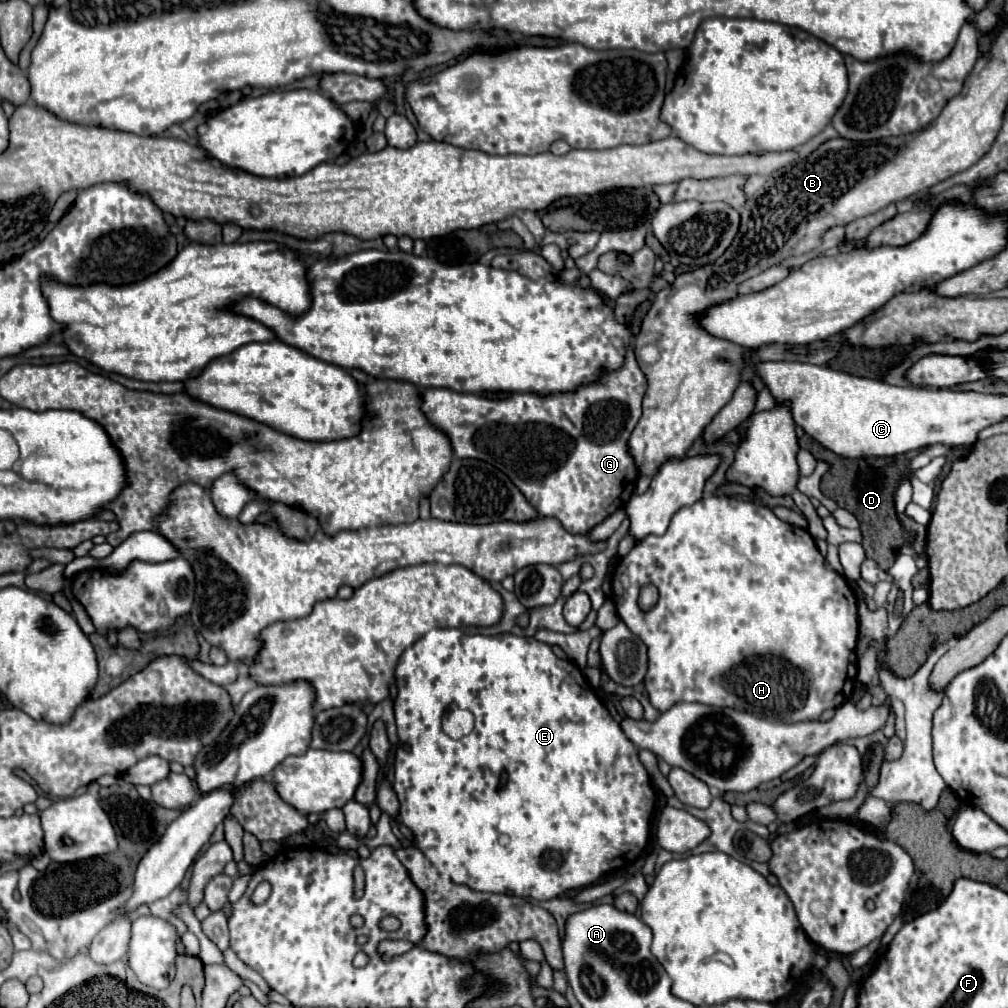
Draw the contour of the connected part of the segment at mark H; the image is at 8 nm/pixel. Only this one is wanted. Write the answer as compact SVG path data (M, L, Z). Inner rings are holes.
M705 495L697 503L679 509L665 535L647 535L643 537L621 561L617 563L615 575L613 575L613 603L617 609L617 615L621 621L645 641L649 647L649 671L645 675L645 689L649 693L649 701L655 709L661 713L667 711L671 705L681 701L697 701L703 705L713 707L731 707L745 713L753 713L755 717L773 721L773 723L797 723L797 721L809 721L819 719L821 713L829 707L841 705L841 679L843 679L843 701L849 699L855 677L857 677L857 599L851 591L849 583L843 575L835 573L833 569L827 569L825 559L821 557L813 537L809 531L801 527L793 527L791 523L781 521L773 515L773 511L761 503L743 501L727 495ZM647 583L653 583L659 589L659 601L657 605L643 613L637 607L639 589Z

